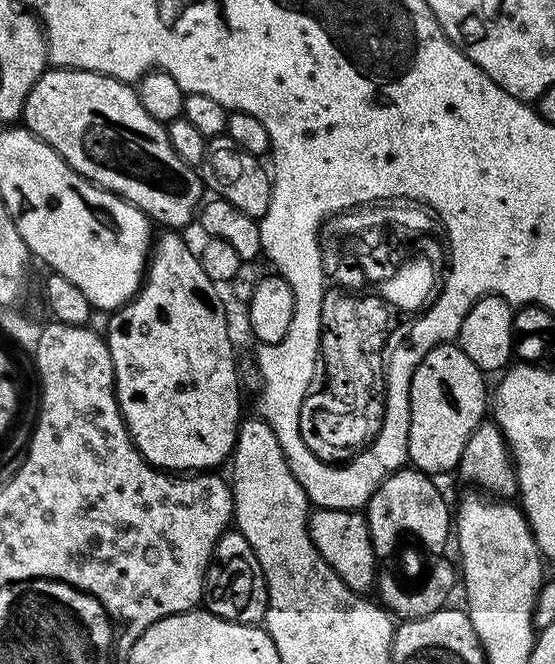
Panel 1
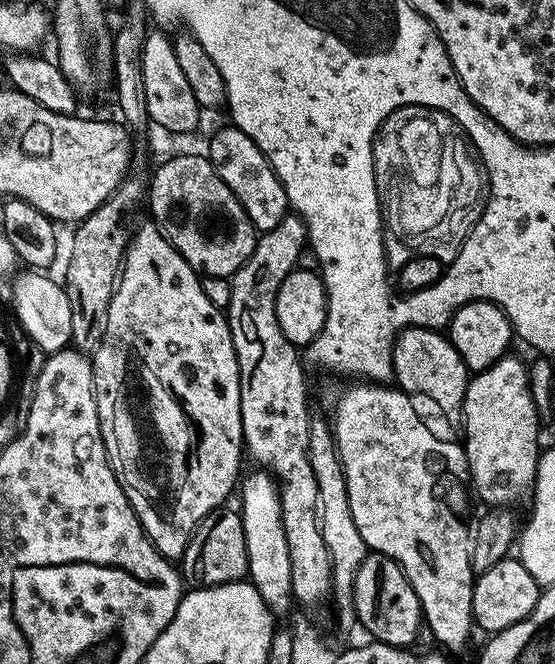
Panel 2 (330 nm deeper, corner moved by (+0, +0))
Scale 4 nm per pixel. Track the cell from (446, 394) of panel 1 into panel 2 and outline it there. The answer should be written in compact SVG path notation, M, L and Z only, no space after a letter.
M404 328L392 341L392 374L401 392L410 398L414 410L426 422L430 434L443 440L456 440L462 428L464 395L468 389L470 370L462 362L458 350L443 331L434 328Z

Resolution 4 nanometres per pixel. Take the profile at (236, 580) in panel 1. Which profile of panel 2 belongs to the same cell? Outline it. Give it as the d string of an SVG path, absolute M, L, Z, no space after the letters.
M221 506L206 514L197 526L184 551L182 576L189 580L192 588L212 588L215 584L233 584L235 580L245 579L248 575L246 558L246 534L242 518L235 507Z

